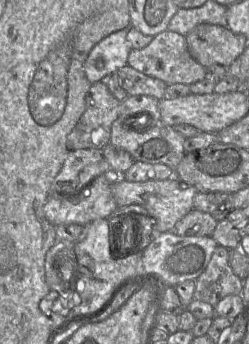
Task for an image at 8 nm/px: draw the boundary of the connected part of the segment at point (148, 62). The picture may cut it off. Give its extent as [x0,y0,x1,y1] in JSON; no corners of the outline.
[127,30,205,84]

